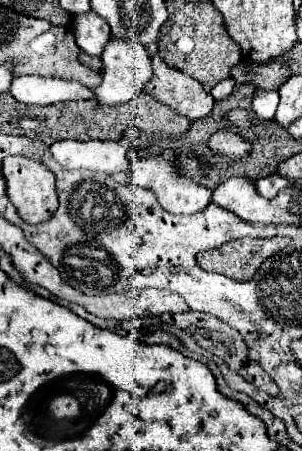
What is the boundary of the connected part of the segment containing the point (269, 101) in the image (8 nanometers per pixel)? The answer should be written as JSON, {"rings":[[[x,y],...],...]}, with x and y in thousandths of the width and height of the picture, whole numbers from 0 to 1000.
{"rings":[[[877,200],[877,208],[858,208],[858,262],[864,266],[897,266],[917,248],[924,231],[924,208]]]}

